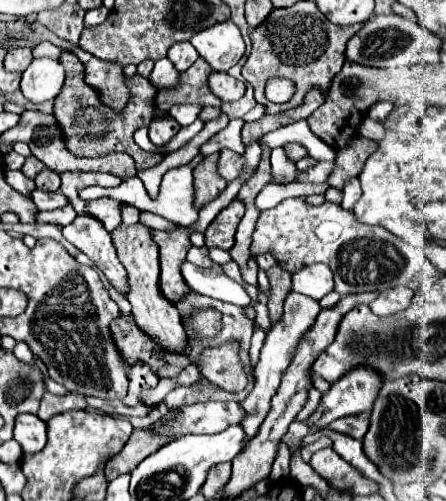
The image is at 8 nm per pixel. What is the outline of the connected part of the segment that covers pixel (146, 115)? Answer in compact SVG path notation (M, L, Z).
M63 51L61 59L59 59L67 71L67 79L65 85L61 89L61 93L55 99L55 117L65 133L65 143L69 151L91 151L87 155L99 155L105 151L125 151L127 155L131 155L135 159L135 167L137 169L149 169L153 165L157 165L163 155L153 155L143 151L135 141L133 141L133 133L147 125L153 119L153 99L157 95L157 89L141 75L135 75L133 79L127 79L129 91L131 91L131 101L125 107L123 113L115 113L113 109L105 107L99 97L97 91L93 91L93 87L89 87L83 79L83 63L79 61L79 57L75 53Z

